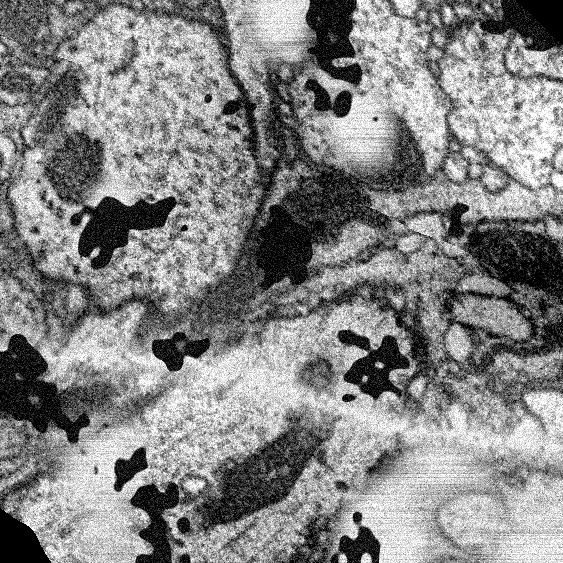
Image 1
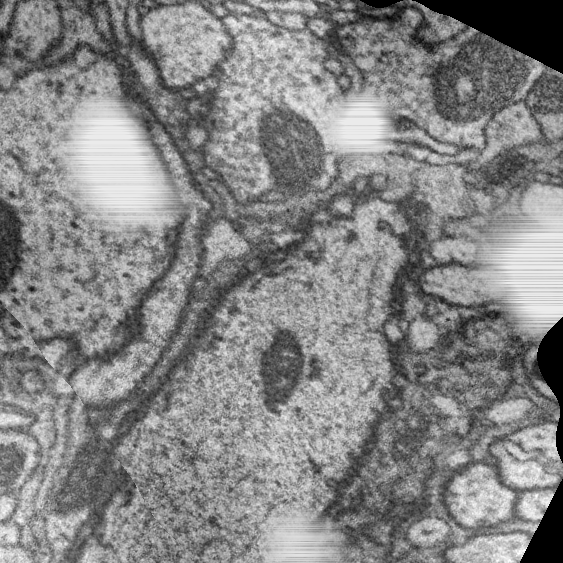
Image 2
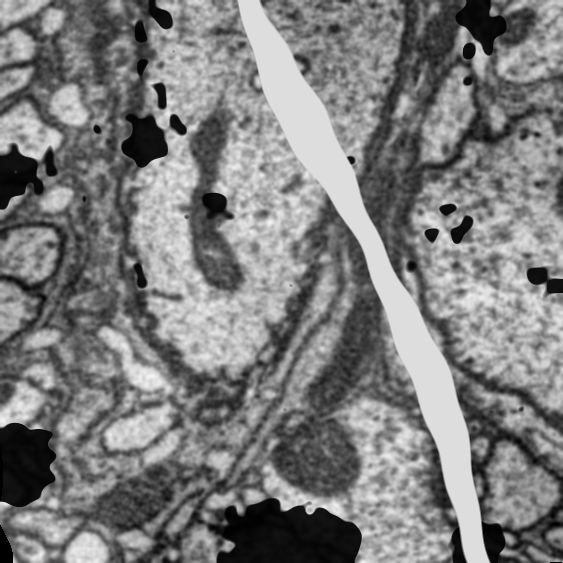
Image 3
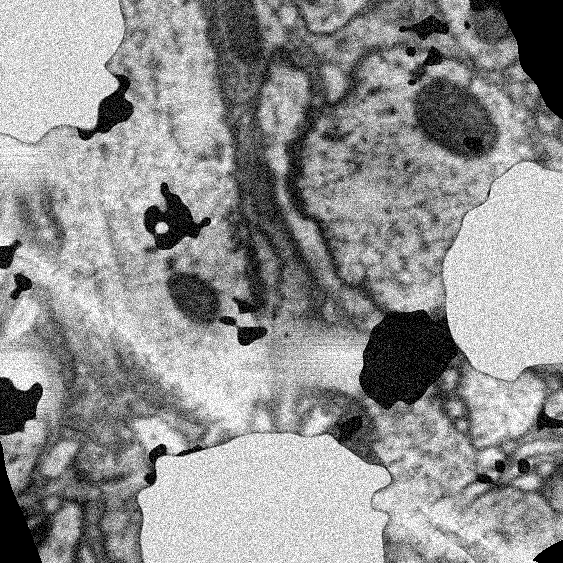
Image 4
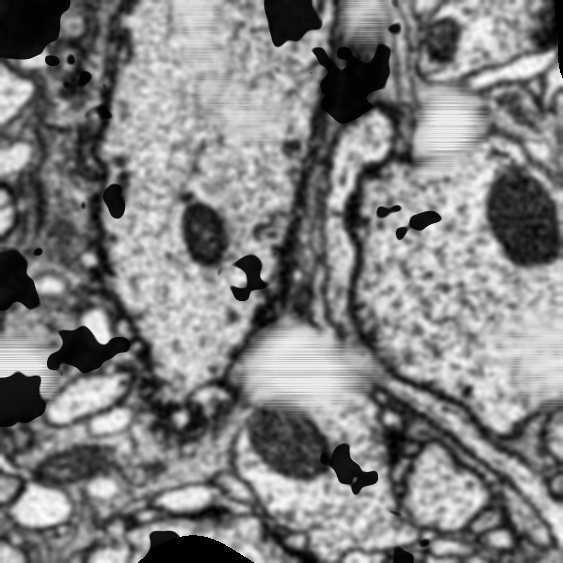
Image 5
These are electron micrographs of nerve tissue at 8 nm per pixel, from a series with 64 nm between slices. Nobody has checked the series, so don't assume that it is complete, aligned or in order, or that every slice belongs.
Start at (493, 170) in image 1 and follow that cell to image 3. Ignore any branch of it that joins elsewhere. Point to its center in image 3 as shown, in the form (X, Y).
(211, 518)

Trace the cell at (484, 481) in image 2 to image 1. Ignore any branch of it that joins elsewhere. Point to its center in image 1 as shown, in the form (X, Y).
(472, 521)

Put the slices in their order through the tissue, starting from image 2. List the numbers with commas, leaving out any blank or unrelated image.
2, 5, 4, 3, 1

